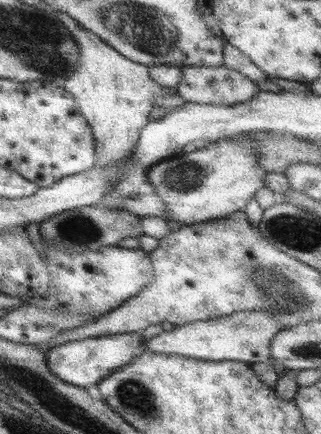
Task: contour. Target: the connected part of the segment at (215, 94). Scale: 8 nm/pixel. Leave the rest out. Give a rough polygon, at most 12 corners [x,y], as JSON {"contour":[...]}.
{"contour":[[225,65],[184,66],[186,102],[248,101],[261,90]]}

